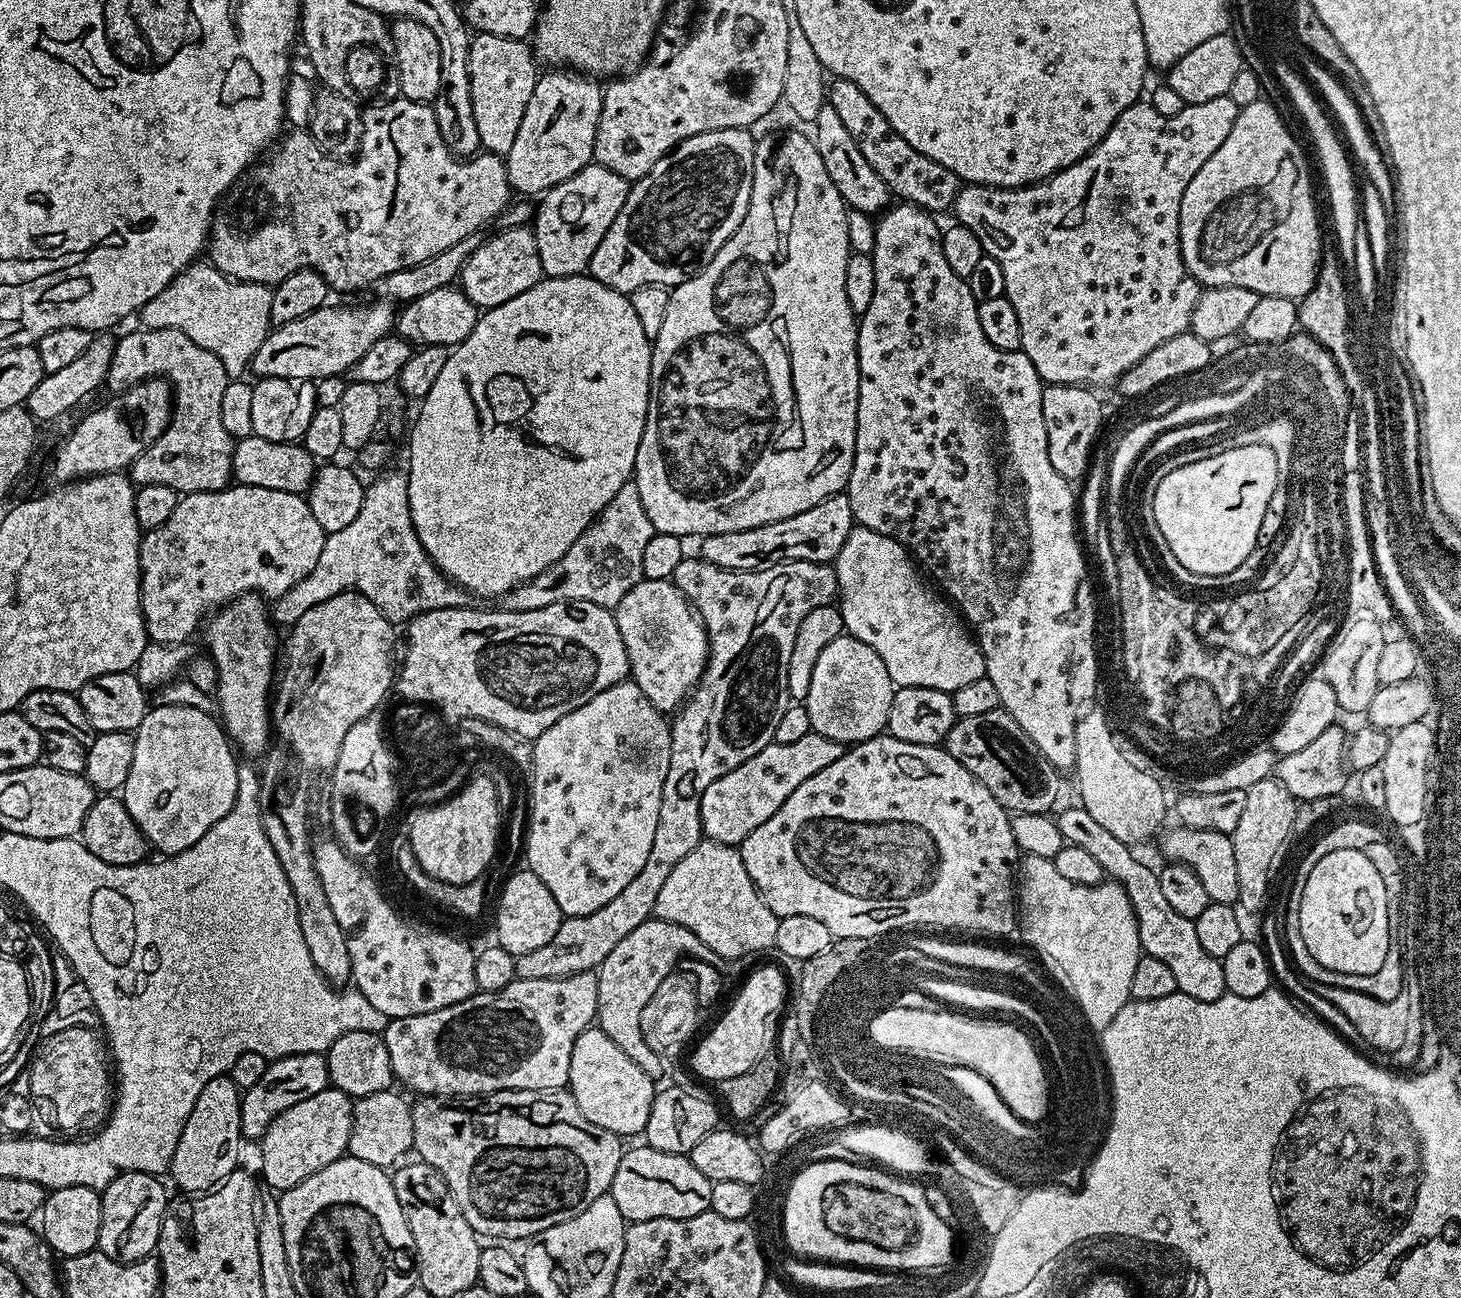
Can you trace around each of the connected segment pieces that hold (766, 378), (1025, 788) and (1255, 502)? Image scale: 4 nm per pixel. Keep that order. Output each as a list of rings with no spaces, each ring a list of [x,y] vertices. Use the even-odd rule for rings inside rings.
[[[776,132],[773,136],[760,136],[756,141],[754,154],[754,186],[750,194],[750,206],[746,210],[746,218],[738,226],[738,230],[722,245],[718,254],[702,271],[690,277],[685,284],[677,284],[671,289],[666,306],[666,319],[662,322],[662,330],[658,330],[658,338],[652,346],[652,389],[648,395],[648,413],[642,430],[642,442],[638,442],[636,455],[636,471],[634,482],[638,486],[638,494],[642,497],[642,510],[646,510],[646,518],[650,518],[653,529],[662,534],[674,534],[681,538],[696,536],[703,538],[714,534],[730,534],[734,530],[750,530],[758,526],[766,526],[770,522],[778,522],[782,518],[790,518],[794,514],[802,514],[802,510],[810,510],[818,506],[826,498],[843,493],[848,487],[850,470],[854,462],[854,446],[856,445],[856,427],[858,426],[858,390],[860,389],[860,371],[858,370],[858,316],[852,311],[850,298],[846,298],[846,262],[850,255],[850,238],[848,237],[848,215],[844,199],[838,194],[838,186],[830,182],[830,174],[826,174],[826,166],[822,166],[822,154],[818,154],[816,141],[811,135],[803,136],[800,132]]]
[[[997,710],[990,714],[978,714],[971,718],[958,718],[946,734],[942,747],[949,752],[1009,813],[1025,812],[1026,814],[1051,813],[1056,799],[1060,796],[1061,769],[1054,767],[1030,742],[1026,730],[1014,722],[1008,712]]]
[[[1237,443],[1237,448],[1225,447],[1222,454],[1205,454],[1201,460],[1189,459],[1178,470],[1170,470],[1160,480],[1155,481],[1156,493],[1152,496],[1152,520],[1155,531],[1170,542],[1174,558],[1186,570],[1194,574],[1221,576],[1230,574],[1237,566],[1246,562],[1247,555],[1258,547],[1258,532],[1278,482],[1278,462],[1275,455],[1266,446]]]

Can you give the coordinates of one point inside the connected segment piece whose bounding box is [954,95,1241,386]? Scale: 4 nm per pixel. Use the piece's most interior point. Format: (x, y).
(1091, 256)

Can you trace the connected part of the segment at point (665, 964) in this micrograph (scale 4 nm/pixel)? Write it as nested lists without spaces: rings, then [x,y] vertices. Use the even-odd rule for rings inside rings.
[[[653,918],[642,922],[642,926],[636,927],[635,930],[630,930],[630,934],[626,934],[626,938],[622,938],[622,942],[618,942],[618,946],[610,950],[610,954],[606,954],[606,962],[602,962],[596,972],[598,1027],[611,1038],[614,1046],[618,1046],[618,1050],[622,1050],[622,1054],[626,1054],[626,1058],[630,1058],[630,1062],[638,1062],[640,1069],[653,1078],[659,1077],[659,1072],[666,1064],[658,1053],[646,1046],[639,1025],[642,1010],[645,1009],[662,980],[677,971],[676,963],[683,956],[709,963],[719,970],[726,969],[725,967],[729,967],[730,964],[726,957],[710,950],[710,946],[706,946],[706,942],[698,938],[698,934],[686,930],[686,926]]]

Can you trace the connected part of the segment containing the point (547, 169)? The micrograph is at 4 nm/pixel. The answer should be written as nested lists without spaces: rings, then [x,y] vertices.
[[[548,70],[537,79],[514,146],[510,146],[506,157],[508,182],[517,193],[549,192],[558,182],[574,178],[578,170],[593,163],[594,138],[604,101],[601,85],[595,83],[599,84],[591,75],[575,70]]]

